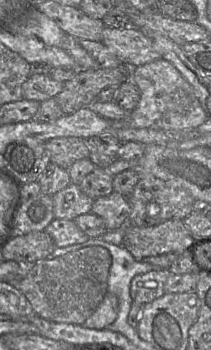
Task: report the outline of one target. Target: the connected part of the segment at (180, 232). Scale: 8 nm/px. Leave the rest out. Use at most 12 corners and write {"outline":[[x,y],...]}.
{"outline":[[183,220],[126,224],[122,246],[167,270],[195,238]]}

